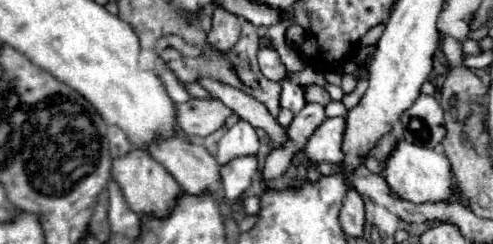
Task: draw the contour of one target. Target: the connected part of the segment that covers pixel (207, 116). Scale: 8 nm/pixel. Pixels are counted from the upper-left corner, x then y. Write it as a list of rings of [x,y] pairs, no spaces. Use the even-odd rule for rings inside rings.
[[[192,98],[178,104],[178,130],[188,138],[204,138],[224,126],[232,114],[218,98]]]

